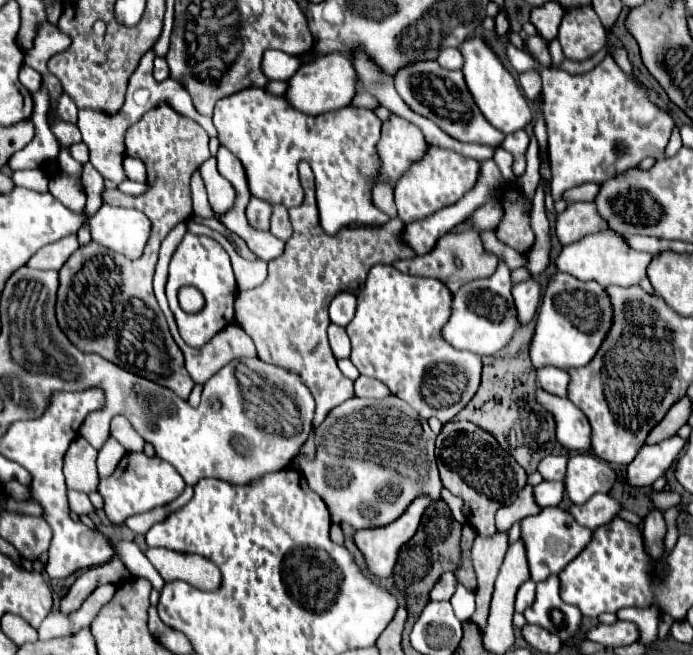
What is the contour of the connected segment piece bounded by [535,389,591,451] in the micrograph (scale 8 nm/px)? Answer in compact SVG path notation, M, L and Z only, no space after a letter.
M543 389L535 391L535 399L547 413L553 415L555 435L563 447L591 451L591 427L587 423L587 417L583 417L583 411L579 411L579 407L575 407L567 397L557 397Z

